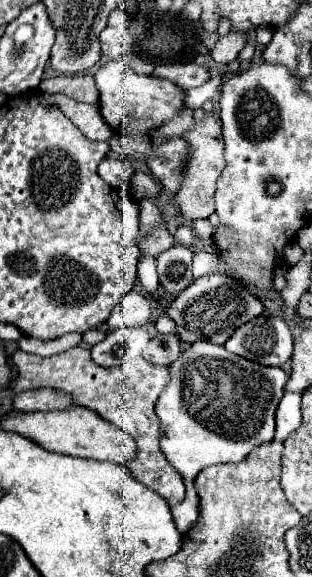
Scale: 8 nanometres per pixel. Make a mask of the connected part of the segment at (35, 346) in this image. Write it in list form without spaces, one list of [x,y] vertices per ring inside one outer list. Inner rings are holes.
[[[77,332],[75,334],[63,334],[61,338],[53,338],[53,340],[39,340],[39,338],[23,336],[17,344],[23,352],[37,354],[37,356],[53,356],[53,354],[65,352],[65,350],[81,344],[81,334],[77,334]]]

